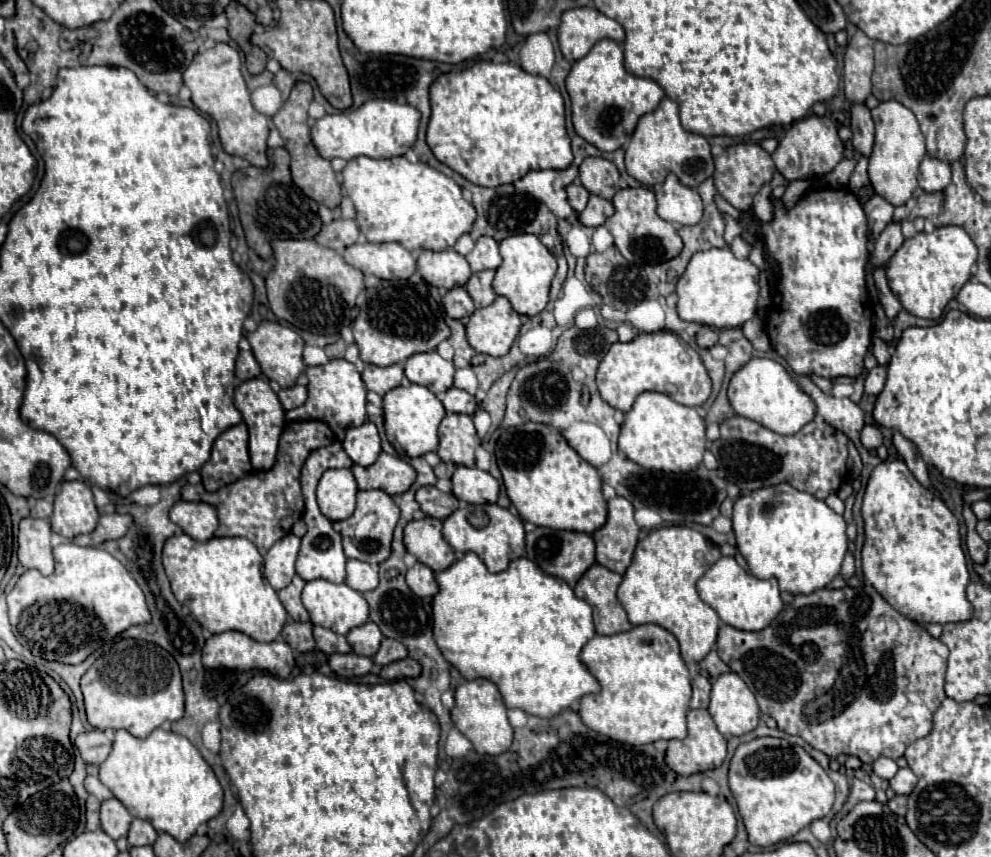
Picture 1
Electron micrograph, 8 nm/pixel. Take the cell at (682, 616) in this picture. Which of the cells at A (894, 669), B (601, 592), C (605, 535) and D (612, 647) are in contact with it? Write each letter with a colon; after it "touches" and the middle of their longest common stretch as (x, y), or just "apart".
A: touches (717, 635)
B: touches (621, 604)
C: touches (632, 555)
D: touches (672, 634)

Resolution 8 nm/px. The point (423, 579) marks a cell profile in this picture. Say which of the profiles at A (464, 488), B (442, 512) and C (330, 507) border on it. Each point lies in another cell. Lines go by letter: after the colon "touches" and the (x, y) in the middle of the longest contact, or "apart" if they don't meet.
A: apart
B: apart
C: apart

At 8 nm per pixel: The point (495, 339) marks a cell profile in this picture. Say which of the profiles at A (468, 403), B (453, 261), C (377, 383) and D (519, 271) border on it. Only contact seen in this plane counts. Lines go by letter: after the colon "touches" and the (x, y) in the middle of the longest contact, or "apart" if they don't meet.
A: apart
B: apart
C: apart
D: touches (511, 305)

